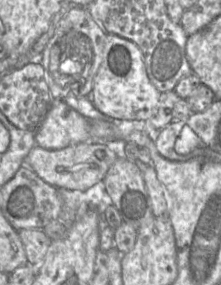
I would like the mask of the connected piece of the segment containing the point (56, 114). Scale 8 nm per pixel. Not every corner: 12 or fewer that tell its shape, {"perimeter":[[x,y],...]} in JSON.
{"perimeter":[[53,99],[35,143],[61,150],[97,143],[90,119]]}

